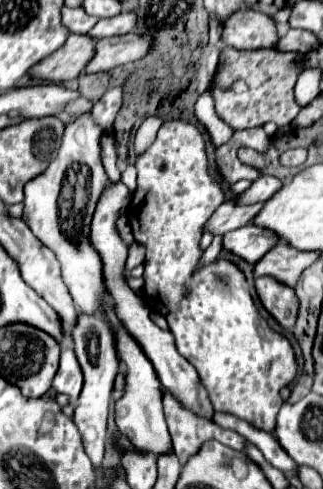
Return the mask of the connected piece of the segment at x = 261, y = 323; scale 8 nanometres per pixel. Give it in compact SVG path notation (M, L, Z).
M165 121L147 151L137 155L135 167L137 189L133 193L133 205L137 205L137 223L131 223L131 229L135 241L145 247L145 301L151 309L155 309L155 299L161 303L161 315L169 323L169 331L175 337L175 347L197 369L201 383L209 391L215 411L235 415L261 431L275 433L277 411L283 405L279 389L297 379L299 367L289 339L271 329L269 323L259 315L257 305L247 289L243 271L229 259L221 257L211 265L199 267L199 259L203 255L203 249L199 247L201 229L215 207L225 201L221 183L209 173L201 129L189 121Z

